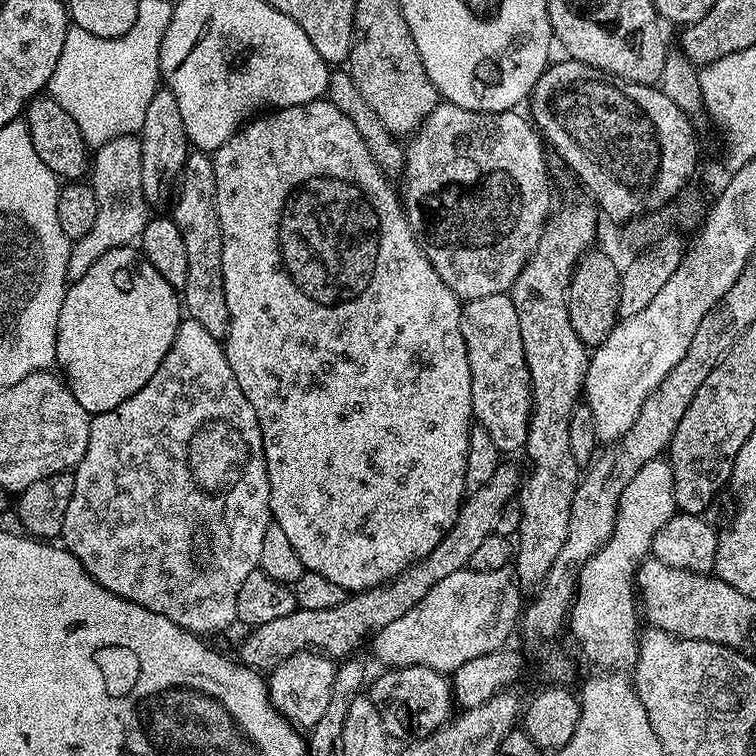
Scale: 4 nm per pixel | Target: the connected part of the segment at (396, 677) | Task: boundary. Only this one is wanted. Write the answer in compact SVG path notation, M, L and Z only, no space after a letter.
M426 666L409 668L388 668L367 689L366 695L374 702L389 737L404 736L409 732L412 738L423 738L443 728L453 719L454 702L450 680L445 673L435 672Z

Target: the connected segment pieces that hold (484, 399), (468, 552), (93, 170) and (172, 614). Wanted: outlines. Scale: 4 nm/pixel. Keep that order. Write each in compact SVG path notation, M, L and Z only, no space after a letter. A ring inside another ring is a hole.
M490 294L486 298L469 300L461 307L462 338L466 342L466 358L470 362L470 390L472 414L475 423L490 434L494 446L501 454L516 452L528 442L528 423L532 417L532 383L526 366L526 354L522 350L522 330L518 330L518 310L508 294Z
M502 462L494 474L490 474L490 482L478 486L478 490L468 492L463 504L458 510L458 518L454 526L426 554L424 560L412 564L402 574L386 584L379 584L365 592L349 595L341 604L334 606L334 610L306 610L297 608L295 612L286 614L286 618L274 618L274 622L266 622L253 627L252 632L240 644L239 663L246 668L257 670L271 670L295 652L315 650L324 653L329 658L348 658L353 655L355 648L369 643L390 622L395 622L406 614L406 610L418 606L442 578L447 578L458 570L471 565L478 546L487 536L493 535L498 514L502 514L502 506L506 502L517 499L518 489L522 483L522 472L514 465ZM265 668L265 669L264 669Z
M135 135L119 136L99 145L90 160L90 183L94 198L98 198L98 218L94 226L90 226L90 234L72 244L68 259L72 280L82 278L82 274L102 258L102 254L135 245L148 225L150 205L142 188L142 146L139 139Z
M181 319L178 334L174 334L174 342L166 358L162 358L162 366L154 370L154 378L150 378L150 382L146 382L146 386L142 386L138 394L126 398L122 406L114 406L114 410L98 412L92 416L86 454L74 469L74 494L70 494L70 506L66 506L63 547L73 552L84 569L115 596L126 598L138 606L146 606L146 610L154 610L154 614L170 618L170 622L182 626L188 632L205 634L204 632L220 632L237 623L238 589L242 582L246 582L246 578L250 578L252 572L259 569L262 537L266 535L266 526L271 520L270 482L258 414L254 414L254 406L246 402L246 394L242 394L242 386L238 386L238 378L234 378L234 370L230 370L230 362L226 362L223 343L204 327L198 326L198 322Z

